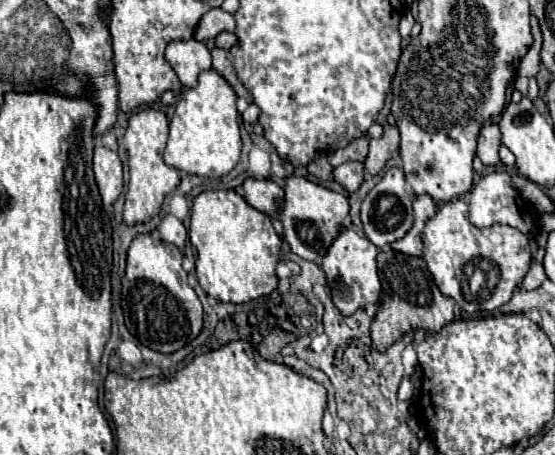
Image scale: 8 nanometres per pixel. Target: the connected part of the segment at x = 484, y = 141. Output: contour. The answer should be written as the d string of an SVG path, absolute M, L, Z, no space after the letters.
M482 126L480 136L478 136L478 150L476 150L478 158L482 160L482 164L498 166L500 164L498 148L500 148L498 126Z

